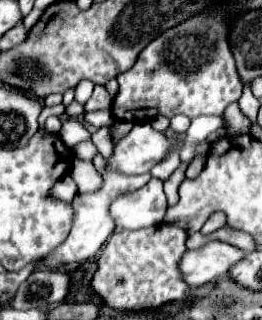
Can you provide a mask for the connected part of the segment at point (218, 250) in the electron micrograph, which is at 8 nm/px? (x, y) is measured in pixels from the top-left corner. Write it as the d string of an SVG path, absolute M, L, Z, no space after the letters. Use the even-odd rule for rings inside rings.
M209 242L203 248L185 252L185 256L181 258L181 272L185 282L189 282L191 286L203 286L227 274L231 266L243 260L243 256L245 252L231 244Z

